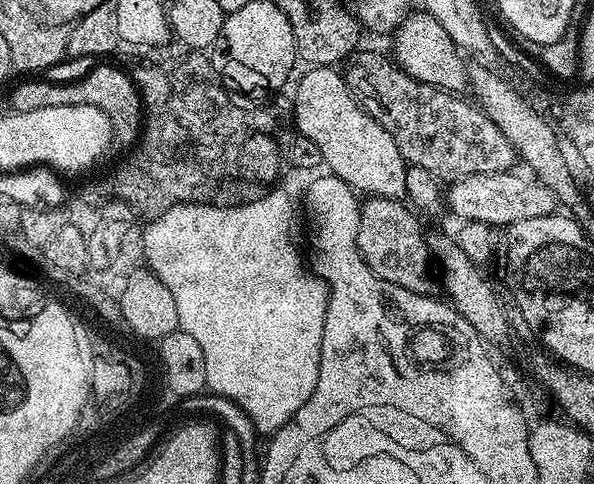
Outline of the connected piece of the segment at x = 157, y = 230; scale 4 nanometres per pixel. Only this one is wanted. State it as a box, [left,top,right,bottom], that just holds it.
[146,195,319,434]

